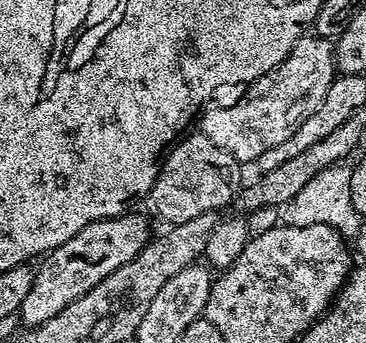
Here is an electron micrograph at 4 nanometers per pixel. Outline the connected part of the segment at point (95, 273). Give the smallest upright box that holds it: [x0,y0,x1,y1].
[18,210,148,326]

